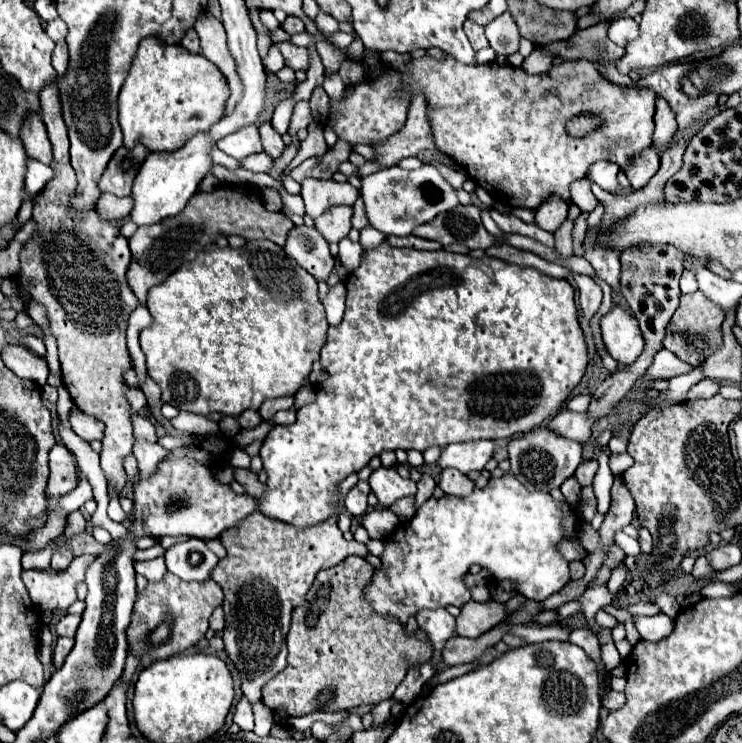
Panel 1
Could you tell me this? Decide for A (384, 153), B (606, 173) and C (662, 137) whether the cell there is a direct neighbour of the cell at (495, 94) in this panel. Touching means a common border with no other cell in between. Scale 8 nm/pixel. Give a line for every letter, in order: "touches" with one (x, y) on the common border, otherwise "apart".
A: touches (428, 118)
B: touches (604, 160)
C: touches (653, 121)

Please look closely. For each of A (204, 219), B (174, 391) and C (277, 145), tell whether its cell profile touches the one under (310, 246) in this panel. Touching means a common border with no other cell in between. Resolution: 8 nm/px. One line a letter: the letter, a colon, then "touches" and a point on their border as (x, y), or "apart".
A: touches (287, 237)
B: touches (300, 265)
C: apart

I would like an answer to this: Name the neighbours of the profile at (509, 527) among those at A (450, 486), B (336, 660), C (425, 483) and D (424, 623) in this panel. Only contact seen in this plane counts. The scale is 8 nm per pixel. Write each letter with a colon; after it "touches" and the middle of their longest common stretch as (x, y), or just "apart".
A: touches (460, 496)
B: touches (373, 610)
C: touches (423, 502)
D: touches (430, 609)

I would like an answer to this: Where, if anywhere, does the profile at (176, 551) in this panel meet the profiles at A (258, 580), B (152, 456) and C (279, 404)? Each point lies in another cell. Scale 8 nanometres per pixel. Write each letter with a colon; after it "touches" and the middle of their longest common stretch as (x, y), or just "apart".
A: touches (213, 568)
B: apart
C: apart

